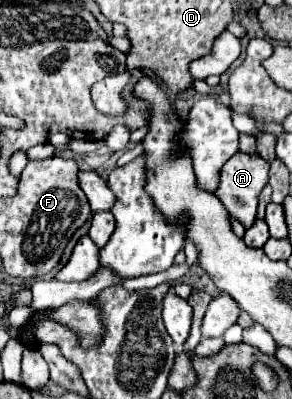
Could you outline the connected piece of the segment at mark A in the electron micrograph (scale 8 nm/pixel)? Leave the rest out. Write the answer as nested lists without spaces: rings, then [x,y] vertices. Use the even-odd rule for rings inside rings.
[[[236,153],[220,173],[220,187],[216,191],[216,197],[222,201],[226,211],[236,217],[246,229],[252,227],[256,221],[256,207],[258,207],[258,195],[268,183],[268,169],[270,163],[264,161],[260,155],[248,155],[248,153]]]

